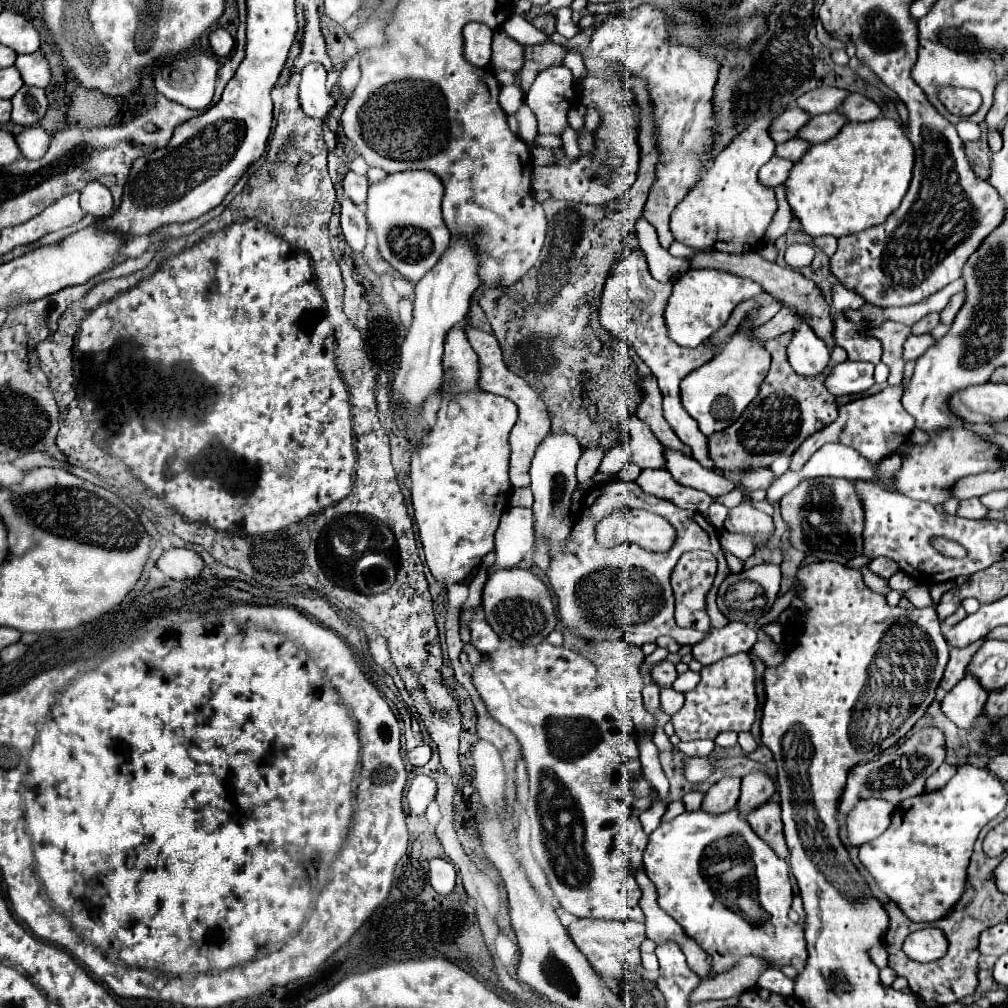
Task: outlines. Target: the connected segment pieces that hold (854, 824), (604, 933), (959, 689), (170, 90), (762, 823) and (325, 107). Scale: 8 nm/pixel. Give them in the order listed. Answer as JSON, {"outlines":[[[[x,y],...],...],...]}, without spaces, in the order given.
{"outlines":[[[[862,798],[856,802],[846,816],[850,846],[860,846],[878,838],[890,826],[892,812],[892,802],[882,802],[882,798]]],[[[578,920],[568,928],[570,938],[578,950],[588,958],[592,968],[604,978],[622,976],[626,966],[640,964],[640,944],[646,938],[642,922],[616,922],[616,920]]],[[[966,676],[958,682],[940,702],[940,710],[962,730],[974,730],[974,722],[984,712],[988,700],[986,690],[976,682],[976,678]]],[[[196,54],[196,56],[186,56],[186,58],[176,58],[166,62],[154,74],[154,84],[156,84],[156,90],[168,96],[170,100],[192,110],[206,110],[214,96],[216,74],[218,74],[218,62],[206,54]]],[[[776,800],[764,802],[764,806],[758,806],[756,810],[750,810],[746,814],[748,824],[752,830],[780,856],[788,858],[788,846],[782,834],[782,818],[780,818],[780,804]]],[[[308,64],[302,70],[300,82],[300,106],[312,118],[326,118],[336,100],[326,90],[326,68],[320,64]]]]}

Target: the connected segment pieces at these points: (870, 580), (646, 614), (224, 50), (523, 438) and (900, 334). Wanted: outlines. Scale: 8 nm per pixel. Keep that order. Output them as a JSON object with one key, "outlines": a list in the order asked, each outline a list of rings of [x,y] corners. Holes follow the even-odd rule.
{"outlines":[[[[866,568],[866,570],[862,570],[862,578],[864,578],[866,586],[868,586],[872,592],[878,592],[878,594],[886,594],[886,596],[888,596],[888,592],[892,590],[884,578],[874,576],[868,568]]],[[[614,480],[602,486],[594,486],[588,490],[582,514],[572,528],[570,538],[566,540],[564,552],[556,554],[548,568],[548,580],[558,596],[558,610],[560,618],[566,624],[566,628],[574,628],[582,638],[604,638],[614,640],[620,636],[626,636],[628,642],[642,646],[646,642],[654,642],[658,636],[672,636],[680,646],[696,644],[704,638],[704,632],[698,630],[684,630],[678,628],[674,622],[672,606],[672,586],[670,586],[670,574],[678,562],[678,558],[688,550],[708,550],[718,560],[718,574],[714,580],[714,586],[708,594],[708,616],[714,628],[722,628],[728,624],[728,618],[718,610],[716,606],[716,592],[718,586],[732,574],[724,552],[718,542],[718,532],[700,512],[682,510],[676,504],[648,496],[644,494],[636,482],[630,480]],[[614,510],[648,510],[654,514],[662,514],[676,530],[676,542],[672,544],[672,550],[654,554],[650,550],[644,550],[632,542],[624,542],[614,548],[604,548],[596,542],[596,524],[608,516]]],[[[216,28],[210,34],[210,44],[212,44],[212,50],[214,50],[214,54],[218,58],[226,58],[232,52],[232,48],[234,48],[232,36],[226,30],[222,30],[222,28]]],[[[466,326],[464,330],[466,330],[466,336],[468,336],[472,348],[480,356],[480,386],[482,386],[482,390],[504,396],[518,406],[520,414],[518,414],[518,420],[516,420],[516,424],[510,432],[510,450],[512,450],[512,454],[510,454],[510,482],[512,482],[514,488],[530,486],[528,470],[530,470],[534,450],[550,430],[550,416],[548,416],[546,404],[540,398],[540,394],[536,390],[532,390],[530,384],[524,378],[520,378],[518,374],[508,370],[504,356],[502,356],[502,350],[500,350],[500,344],[498,344],[494,334],[482,332],[480,328],[474,328],[474,326]]],[[[884,322],[878,328],[870,328],[868,334],[880,338],[884,354],[882,354],[882,362],[890,368],[890,376],[888,376],[888,384],[896,386],[902,382],[902,372],[904,372],[904,360],[902,360],[902,346],[904,340],[910,334],[910,328],[900,324],[900,322]]]]}

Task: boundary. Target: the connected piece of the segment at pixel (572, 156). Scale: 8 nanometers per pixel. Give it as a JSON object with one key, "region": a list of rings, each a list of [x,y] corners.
{"region":[[[568,126],[561,135],[563,150],[570,161],[576,160],[580,156],[576,132]]]}

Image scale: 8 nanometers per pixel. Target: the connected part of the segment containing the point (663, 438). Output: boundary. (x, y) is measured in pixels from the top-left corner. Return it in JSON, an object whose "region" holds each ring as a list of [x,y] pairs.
{"region":[[[654,378],[644,380],[642,390],[646,392],[644,394],[646,398],[640,404],[640,412],[638,412],[640,420],[644,424],[648,424],[648,428],[652,430],[652,434],[660,440],[660,444],[664,448],[674,448],[674,450],[680,450],[684,454],[690,454],[690,450],[676,438],[676,434],[666,424],[666,418],[662,414],[662,394],[660,394],[660,388],[658,388],[656,380]]]}

